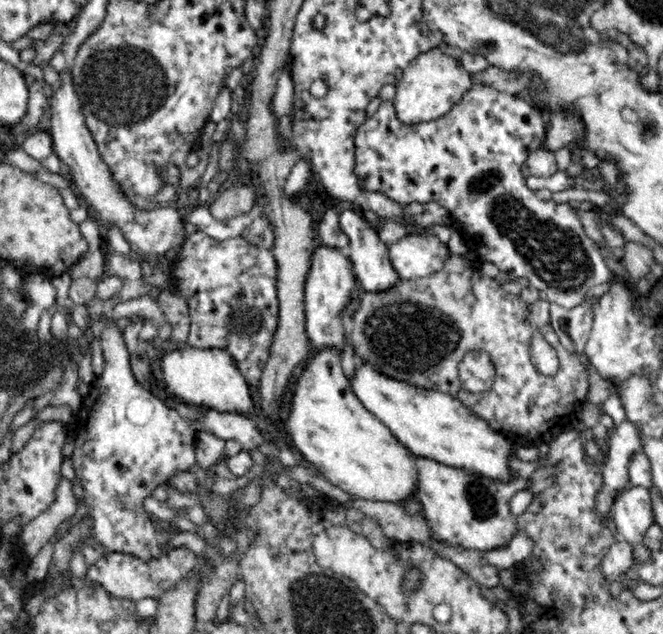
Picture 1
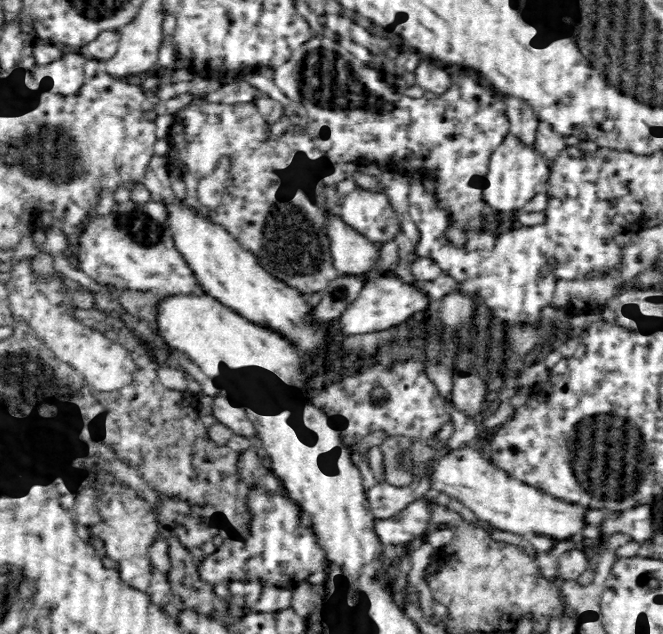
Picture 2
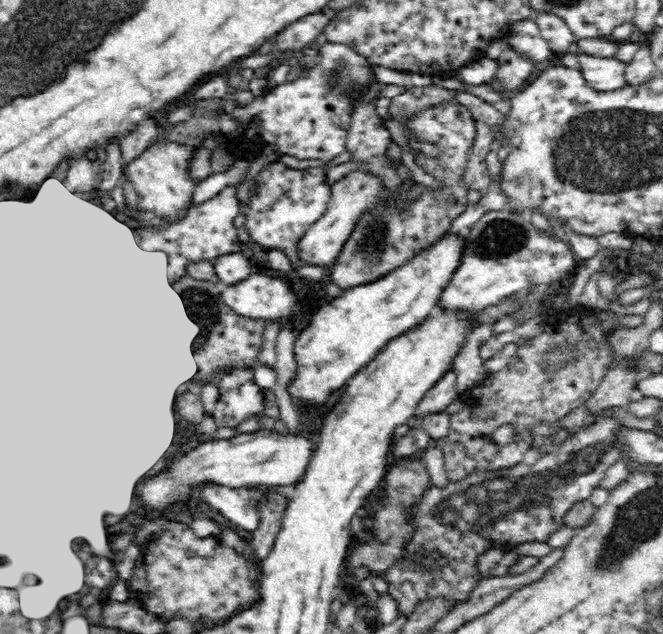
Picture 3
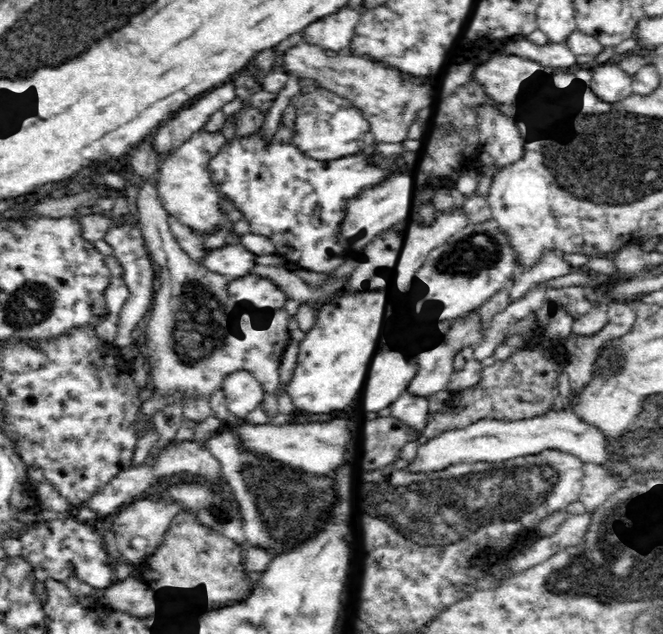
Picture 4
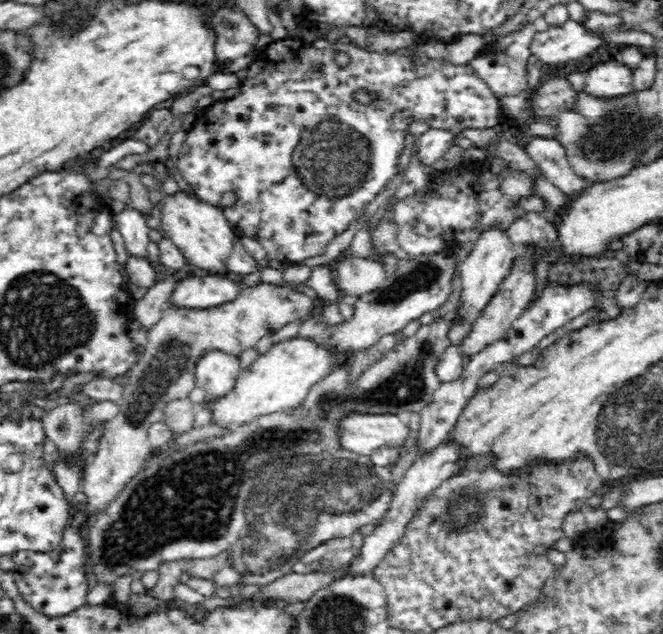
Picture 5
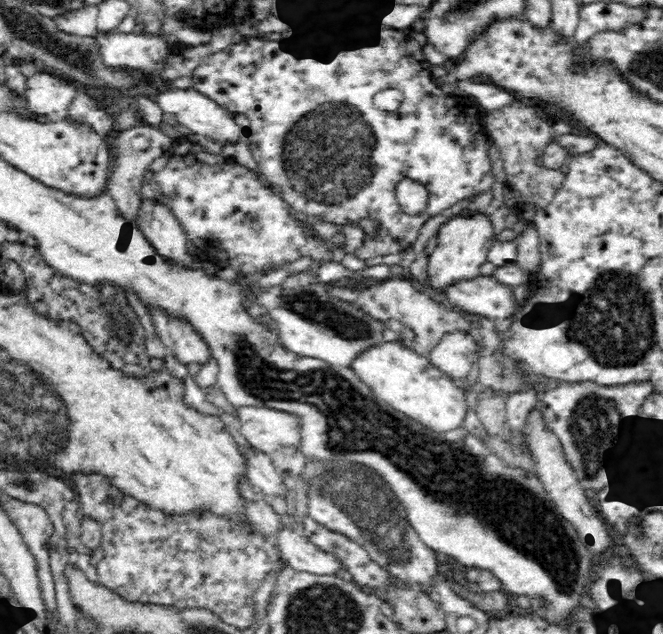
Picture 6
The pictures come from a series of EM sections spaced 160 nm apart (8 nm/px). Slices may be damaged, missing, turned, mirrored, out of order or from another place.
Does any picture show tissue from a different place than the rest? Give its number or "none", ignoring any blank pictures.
none

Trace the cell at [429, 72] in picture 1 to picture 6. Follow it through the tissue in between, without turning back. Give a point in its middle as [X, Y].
[462, 245]

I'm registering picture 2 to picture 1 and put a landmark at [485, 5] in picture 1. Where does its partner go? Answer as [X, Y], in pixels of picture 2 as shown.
[594, 90]

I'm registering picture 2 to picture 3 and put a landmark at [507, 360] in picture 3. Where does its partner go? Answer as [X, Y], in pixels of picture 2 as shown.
[155, 360]

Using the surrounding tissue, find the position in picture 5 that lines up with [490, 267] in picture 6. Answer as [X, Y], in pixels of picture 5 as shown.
[172, 267]

